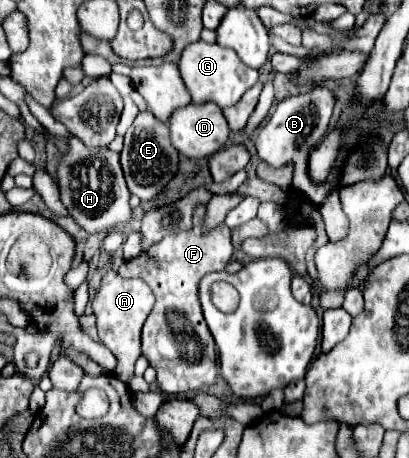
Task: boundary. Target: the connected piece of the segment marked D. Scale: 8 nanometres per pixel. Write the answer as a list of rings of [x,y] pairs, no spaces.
[[[213,102],[189,104],[185,108],[179,108],[177,112],[173,112],[173,116],[169,120],[169,128],[171,128],[171,144],[179,150],[179,154],[183,154],[187,158],[207,158],[207,156],[215,154],[217,150],[221,150],[229,140],[227,120],[225,120],[221,108]]]

